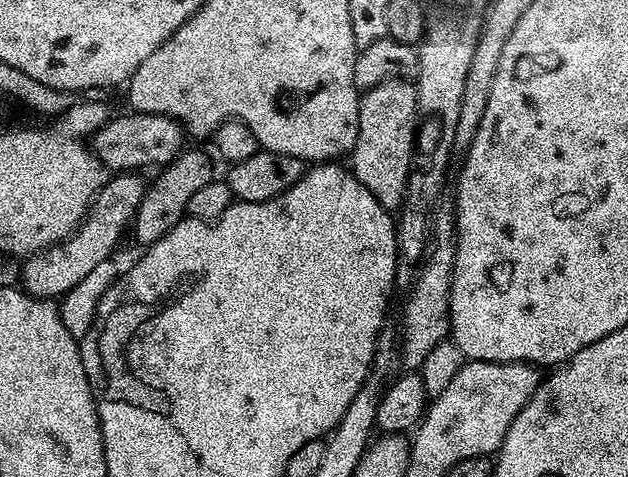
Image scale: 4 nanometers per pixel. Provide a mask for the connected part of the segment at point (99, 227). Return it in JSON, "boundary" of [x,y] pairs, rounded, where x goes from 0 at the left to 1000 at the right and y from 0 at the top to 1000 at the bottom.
{"boundary":[[[183,365],[164,388],[164,396],[151,411],[151,426],[139,447],[137,461],[99,512],[88,512],[83,520],[54,530],[41,539],[37,553],[35,602],[43,618],[64,625],[97,625],[135,574],[161,549],[178,543],[183,518],[196,495],[196,484],[204,484],[205,472],[215,459],[215,444],[228,419],[231,377],[221,365]]]}

